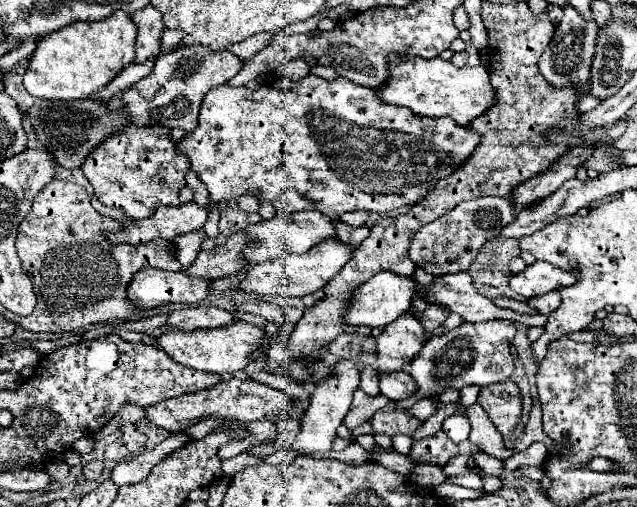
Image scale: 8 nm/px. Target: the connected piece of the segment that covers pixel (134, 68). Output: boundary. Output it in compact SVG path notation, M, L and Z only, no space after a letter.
M148 61L145 63L131 63L129 67L125 67L115 79L113 79L113 83L109 83L103 91L99 91L97 95L91 95L93 99L107 99L107 97L113 97L113 95L117 95L119 91L123 91L123 89L127 89L127 87L131 87L133 83L137 83L139 79L143 79L145 75L149 75L149 71L153 69L153 62Z

